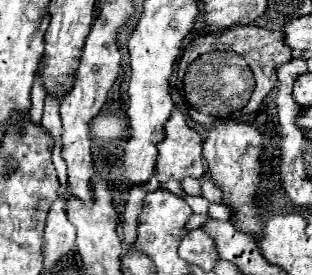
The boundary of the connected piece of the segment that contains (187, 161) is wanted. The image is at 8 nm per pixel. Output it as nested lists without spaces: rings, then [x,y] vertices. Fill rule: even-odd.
[[[180,108],[172,110],[164,132],[166,138],[162,140],[162,144],[158,144],[160,154],[156,162],[156,176],[160,184],[168,178],[200,178],[204,174],[202,136],[188,126],[188,118]]]

